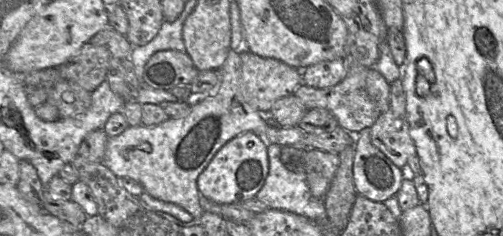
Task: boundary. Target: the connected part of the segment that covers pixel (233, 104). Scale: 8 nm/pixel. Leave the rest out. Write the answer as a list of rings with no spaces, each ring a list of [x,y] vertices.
[[[230,50],[224,64],[218,69],[218,85],[213,93],[191,105],[186,116],[169,117],[166,121],[155,125],[143,124],[128,126],[121,134],[108,138],[103,164],[118,178],[128,177],[139,182],[144,191],[152,197],[181,206],[194,218],[199,218],[204,210],[200,205],[201,194],[197,187],[199,174],[207,167],[219,149],[232,138],[245,132],[254,132],[266,143],[280,146],[305,144],[307,132],[298,126],[280,128],[267,122],[266,115],[259,112],[243,92],[240,54]]]

